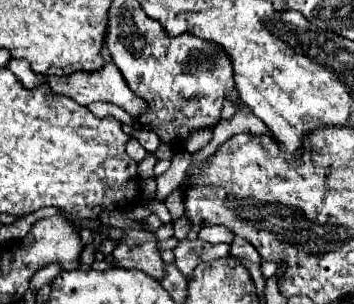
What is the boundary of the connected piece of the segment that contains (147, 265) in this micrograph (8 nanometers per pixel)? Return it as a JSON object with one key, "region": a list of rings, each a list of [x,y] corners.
{"region":[[[155,240],[139,244],[139,246],[129,246],[129,248],[127,248],[127,244],[119,244],[119,248],[115,248],[113,254],[115,254],[115,264],[119,268],[141,270],[155,280],[165,278],[163,260],[159,256]]]}

